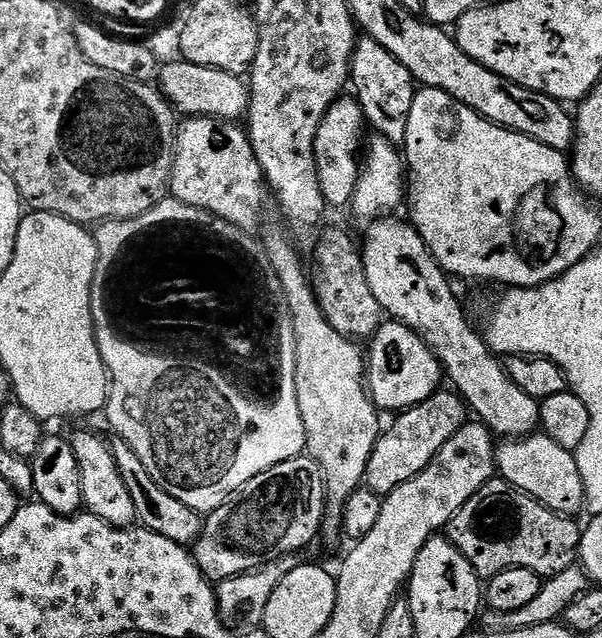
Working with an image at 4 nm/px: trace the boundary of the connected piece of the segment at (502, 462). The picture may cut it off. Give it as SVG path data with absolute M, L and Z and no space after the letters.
M544 434L526 436L520 440L505 440L497 449L497 472L521 492L526 492L552 512L563 516L576 517L585 507L583 478L579 478L579 466L574 453L563 450L559 442L551 442Z

